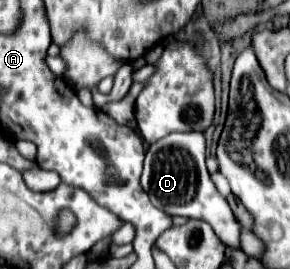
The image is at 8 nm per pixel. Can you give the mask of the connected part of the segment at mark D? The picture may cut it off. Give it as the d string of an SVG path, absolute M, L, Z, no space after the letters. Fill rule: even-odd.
M199 131L171 133L167 137L155 141L147 149L141 185L157 209L165 211L167 215L203 219L213 227L215 235L225 245L231 245L231 247L241 245L239 243L241 225L235 219L225 197L213 185L209 171L205 167L205 137L203 137L203 133L199 133Z

